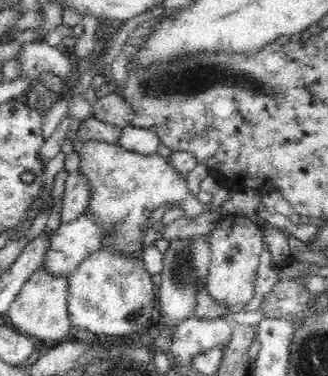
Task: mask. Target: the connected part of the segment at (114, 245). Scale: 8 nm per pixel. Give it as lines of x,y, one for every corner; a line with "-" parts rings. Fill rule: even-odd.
89,140
89,142
83,144
83,148
78,154
80,157
79,172
86,175
86,178
90,181
89,183
91,183
91,193
93,193
83,213
93,217
104,228
106,238
101,249
119,249
127,257
136,257
136,252
143,249
143,236
147,231
147,221
150,214
167,202
178,204
183,216
187,218
197,218
203,212
210,212
209,210
211,210
211,206
201,203
197,195
193,195
187,189
188,175
182,176
172,164
168,164
167,154
164,151
146,156
137,152
130,152
117,143
109,144
101,140

